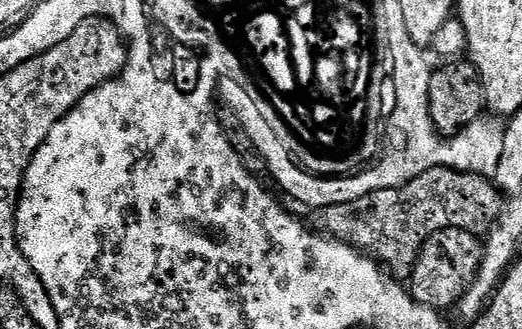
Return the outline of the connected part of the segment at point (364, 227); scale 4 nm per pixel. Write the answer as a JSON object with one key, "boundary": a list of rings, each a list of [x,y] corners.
{"boundary":[[[427,172],[412,178],[399,188],[376,190],[355,201],[324,206],[309,214],[313,231],[352,246],[370,259],[377,260],[383,269],[389,270],[398,278],[409,277],[414,271],[414,263],[418,261],[424,242],[438,232],[434,226],[434,204]]]}

